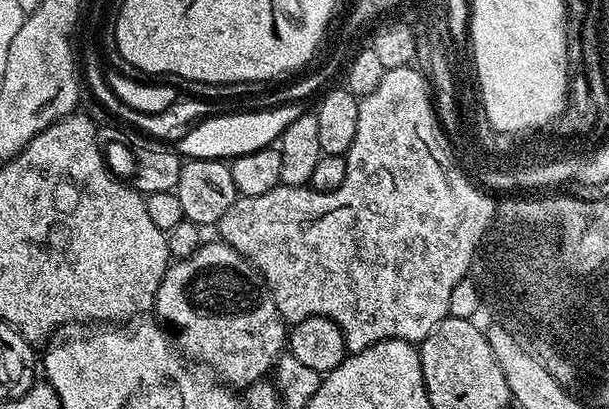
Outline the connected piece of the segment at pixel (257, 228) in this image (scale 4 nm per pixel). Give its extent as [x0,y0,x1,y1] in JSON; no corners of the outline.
[215,80,492,353]

